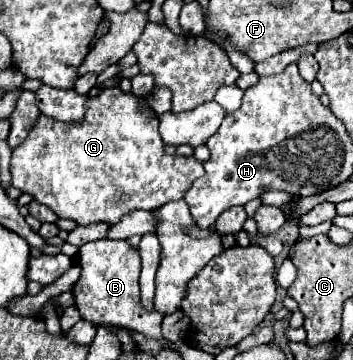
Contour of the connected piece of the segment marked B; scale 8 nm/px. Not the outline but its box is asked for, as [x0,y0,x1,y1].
[74,239,162,339]

